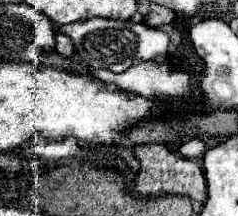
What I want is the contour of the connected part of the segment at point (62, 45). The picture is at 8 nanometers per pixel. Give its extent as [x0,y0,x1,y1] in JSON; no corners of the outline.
[56,34,74,56]

